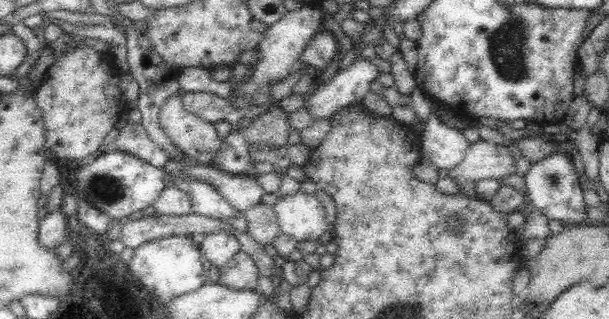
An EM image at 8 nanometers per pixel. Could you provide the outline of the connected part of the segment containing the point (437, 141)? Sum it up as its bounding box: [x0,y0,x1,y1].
[420,114,470,170]

